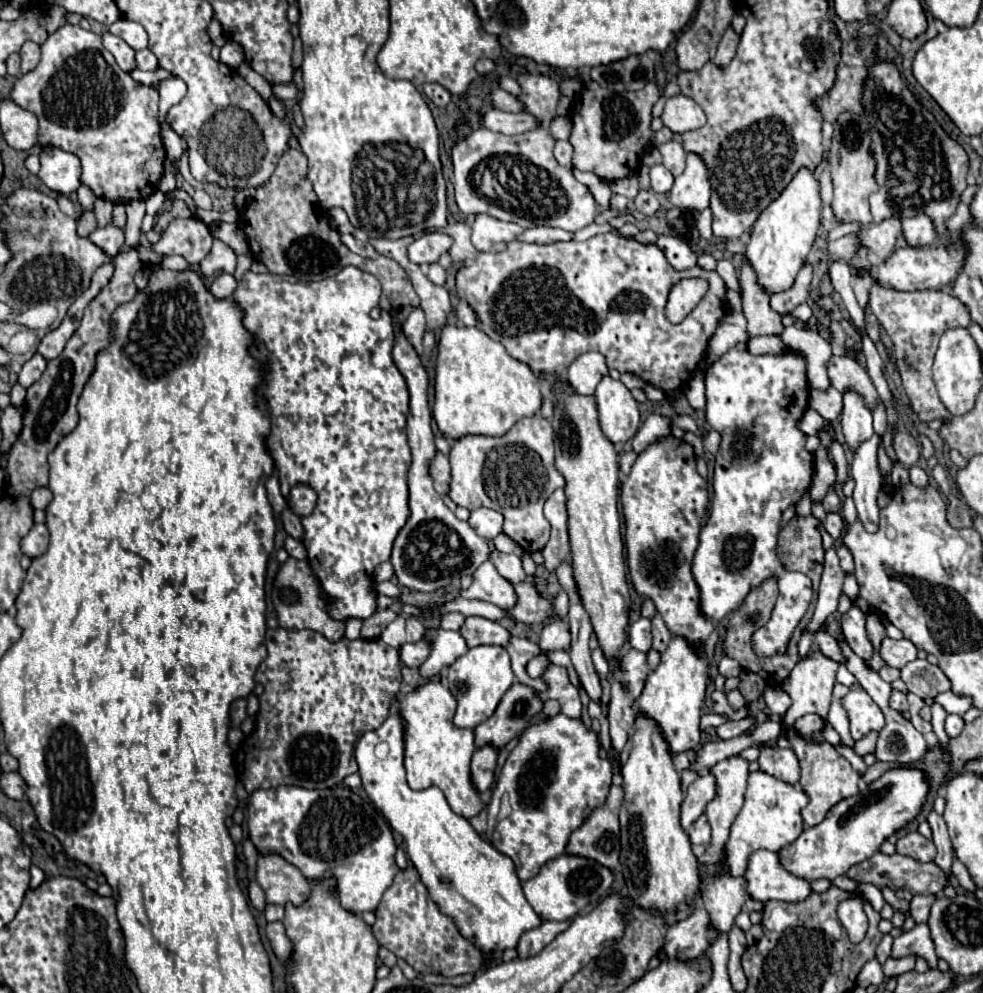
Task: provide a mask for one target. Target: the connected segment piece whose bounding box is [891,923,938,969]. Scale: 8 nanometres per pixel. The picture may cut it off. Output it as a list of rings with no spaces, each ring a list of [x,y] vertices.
[[[919,923],[915,925],[911,931],[899,935],[893,941],[893,951],[891,957],[923,957],[931,969],[938,967],[938,957],[931,941],[931,933],[929,933],[929,925],[927,923]]]

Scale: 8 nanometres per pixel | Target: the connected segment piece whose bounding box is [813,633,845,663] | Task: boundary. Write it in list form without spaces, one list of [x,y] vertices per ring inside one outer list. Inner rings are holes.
[[[819,633],[819,635],[815,637],[813,645],[815,645],[823,655],[831,657],[833,661],[845,663],[845,655],[841,655],[841,647],[839,647],[839,643],[837,643],[837,639],[835,639],[833,635],[829,635],[829,633]]]

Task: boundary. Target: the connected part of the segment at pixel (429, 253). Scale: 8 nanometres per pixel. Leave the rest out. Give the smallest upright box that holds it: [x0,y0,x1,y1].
[409,233,453,265]

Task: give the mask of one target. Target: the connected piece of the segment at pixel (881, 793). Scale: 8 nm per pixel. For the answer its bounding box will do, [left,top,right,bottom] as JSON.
[779,765,929,881]

